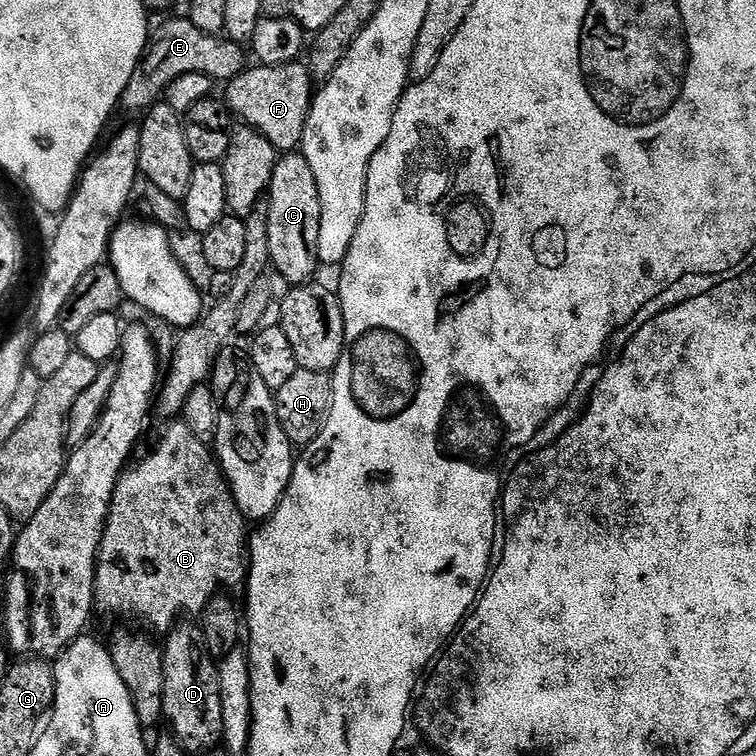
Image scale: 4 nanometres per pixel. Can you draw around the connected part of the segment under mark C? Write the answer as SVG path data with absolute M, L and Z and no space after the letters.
M299 151L281 155L274 166L266 193L268 229L270 230L271 267L289 285L307 284L318 269L318 234L320 233L320 199L314 170Z

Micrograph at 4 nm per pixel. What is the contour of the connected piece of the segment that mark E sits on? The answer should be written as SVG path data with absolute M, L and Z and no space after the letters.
M187 18L168 20L165 24L155 25L148 37L148 47L143 58L138 62L134 74L124 91L123 107L130 111L143 113L163 97L164 91L174 82L174 78L182 78L182 74L206 74L213 81L227 82L246 70L244 64L245 49L235 40L229 40L215 32L203 32Z

